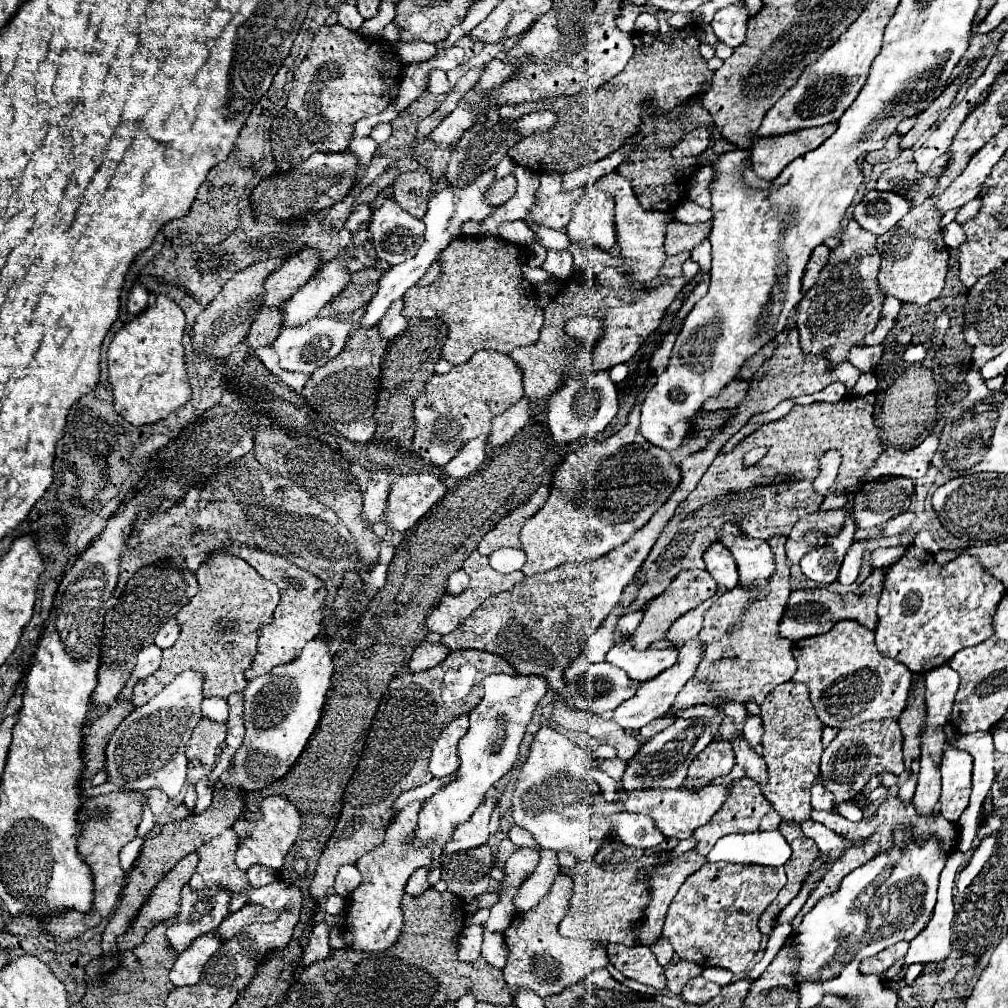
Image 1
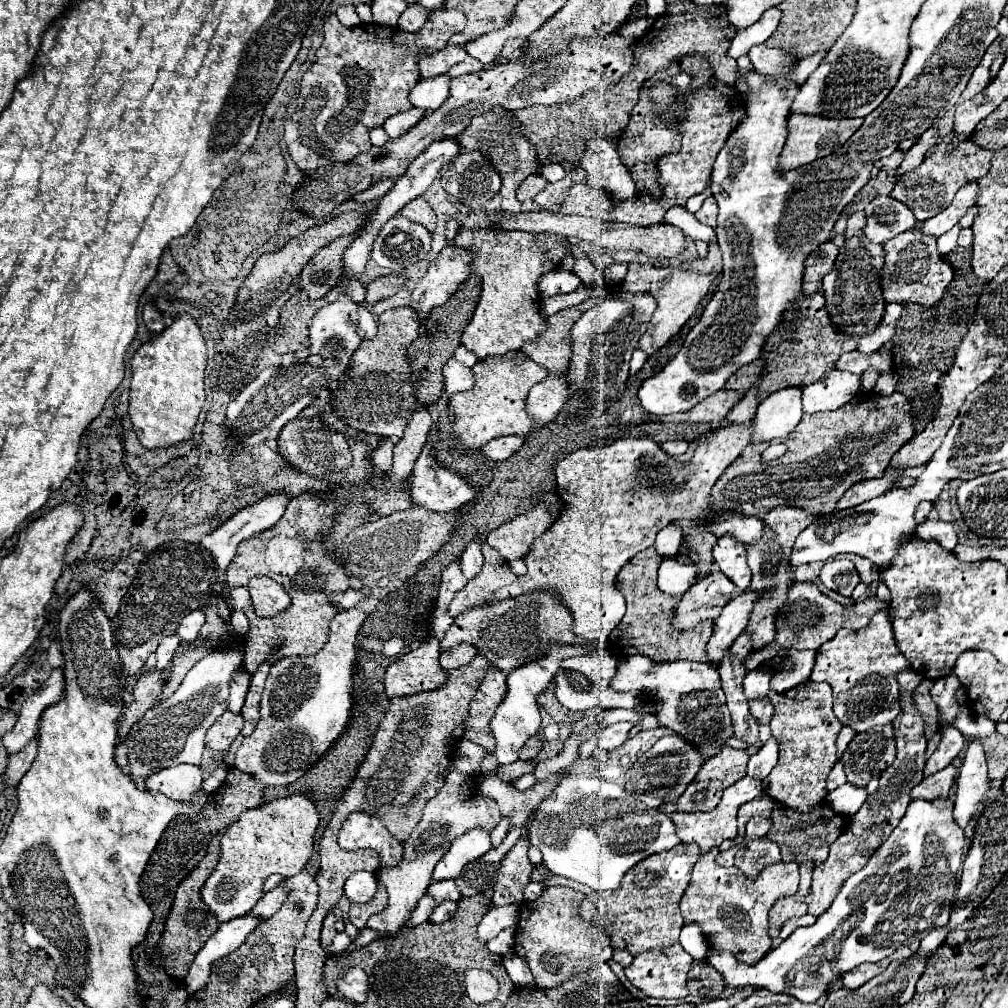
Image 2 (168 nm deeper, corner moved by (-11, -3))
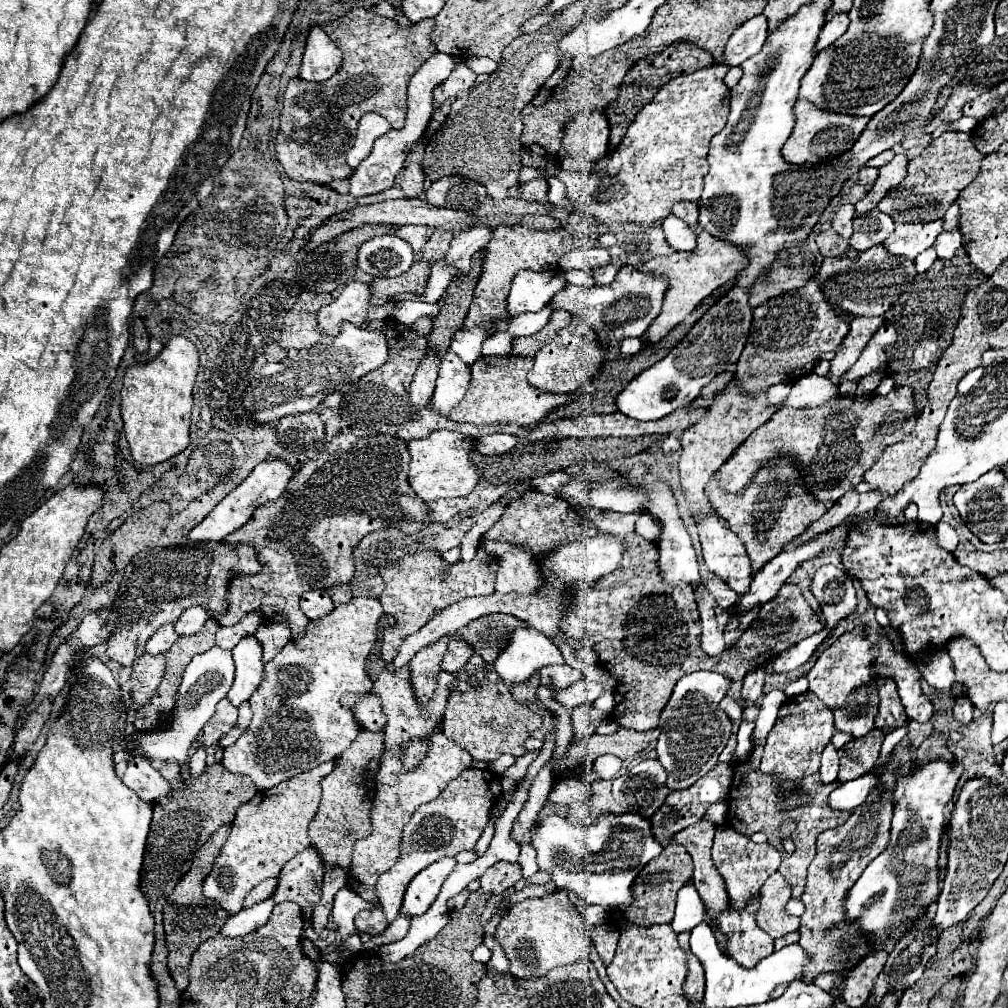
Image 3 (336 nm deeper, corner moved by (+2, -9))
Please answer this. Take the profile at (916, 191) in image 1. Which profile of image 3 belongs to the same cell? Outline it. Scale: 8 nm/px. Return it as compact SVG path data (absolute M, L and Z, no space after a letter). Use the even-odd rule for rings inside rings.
M944 133L908 163L904 181L888 191L876 209L888 213L896 223L926 223L942 219L958 193L974 181L982 159L984 153L976 149L970 133Z

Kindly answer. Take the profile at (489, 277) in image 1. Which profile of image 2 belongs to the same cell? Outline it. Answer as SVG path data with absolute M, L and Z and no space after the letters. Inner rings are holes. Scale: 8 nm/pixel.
M485 229L485 231L461 231L455 245L473 255L469 269L481 279L481 295L475 307L471 323L463 331L463 345L477 359L489 355L505 355L519 351L525 343L531 343L547 331L547 321L539 313L539 275L562 267L561 261L567 255L567 239L563 235L547 233L525 233L507 229Z

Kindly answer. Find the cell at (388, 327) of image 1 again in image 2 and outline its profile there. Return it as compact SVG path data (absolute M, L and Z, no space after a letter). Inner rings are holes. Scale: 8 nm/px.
M455 245L443 249L413 289L409 307L419 315L447 301L469 279L469 257L469 253L459 251Z

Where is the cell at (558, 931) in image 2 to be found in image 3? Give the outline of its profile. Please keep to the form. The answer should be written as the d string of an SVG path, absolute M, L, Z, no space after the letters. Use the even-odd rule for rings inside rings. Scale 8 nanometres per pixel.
M554 891L542 899L526 899L514 905L500 921L496 929L496 941L510 961L510 973L522 979L542 977L552 967L588 959L588 949L592 945L588 925L570 903L566 891Z

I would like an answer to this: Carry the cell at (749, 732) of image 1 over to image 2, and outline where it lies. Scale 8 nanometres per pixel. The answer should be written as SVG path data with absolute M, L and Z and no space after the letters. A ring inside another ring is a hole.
M767 699L751 701L749 707L751 707L751 715L759 721L759 725L769 725L769 721L773 717L773 705Z

